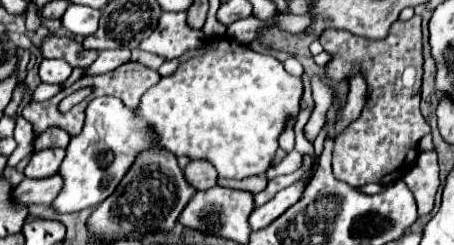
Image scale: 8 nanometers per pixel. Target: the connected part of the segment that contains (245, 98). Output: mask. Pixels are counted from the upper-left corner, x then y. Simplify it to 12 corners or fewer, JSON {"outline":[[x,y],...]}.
{"outline":[[229,37],[143,95],[87,105],[55,213],[107,199],[155,141],[263,175],[301,77]]}

